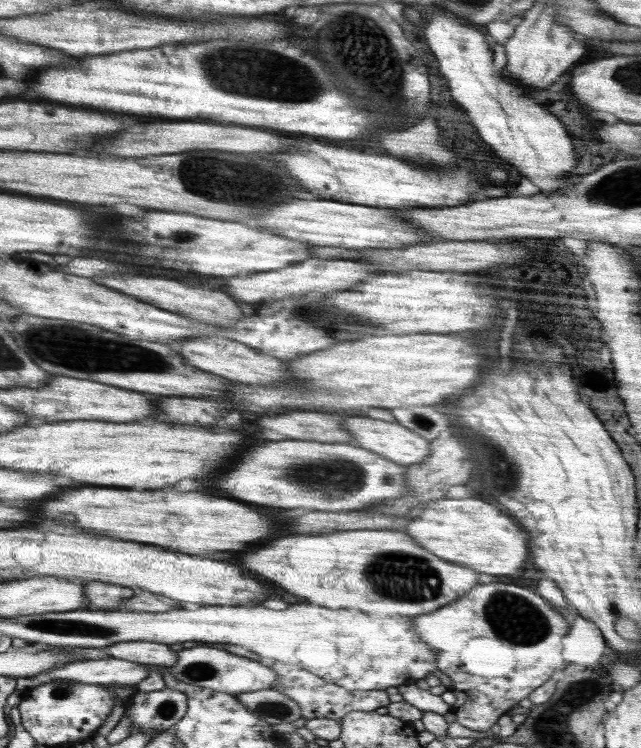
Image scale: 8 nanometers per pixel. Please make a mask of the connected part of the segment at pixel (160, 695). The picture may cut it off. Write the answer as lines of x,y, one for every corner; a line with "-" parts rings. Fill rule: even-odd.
169,687
145,693
136,691
124,715
132,719
132,732
168,731
187,711
186,693

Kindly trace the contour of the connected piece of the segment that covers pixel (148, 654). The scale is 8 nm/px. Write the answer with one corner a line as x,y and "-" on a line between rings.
120,642
108,648
112,657
140,662
140,664
174,666
178,662
179,646
173,647
158,642

